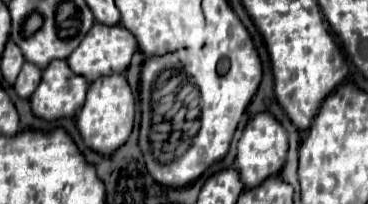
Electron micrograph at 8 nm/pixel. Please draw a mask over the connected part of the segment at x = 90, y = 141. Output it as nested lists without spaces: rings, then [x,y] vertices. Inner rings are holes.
[[[111,75],[111,79],[99,79],[99,83],[91,83],[87,91],[87,101],[76,116],[77,129],[83,137],[83,143],[99,155],[115,153],[131,135],[135,115],[135,101],[129,89],[129,83],[123,75]]]

